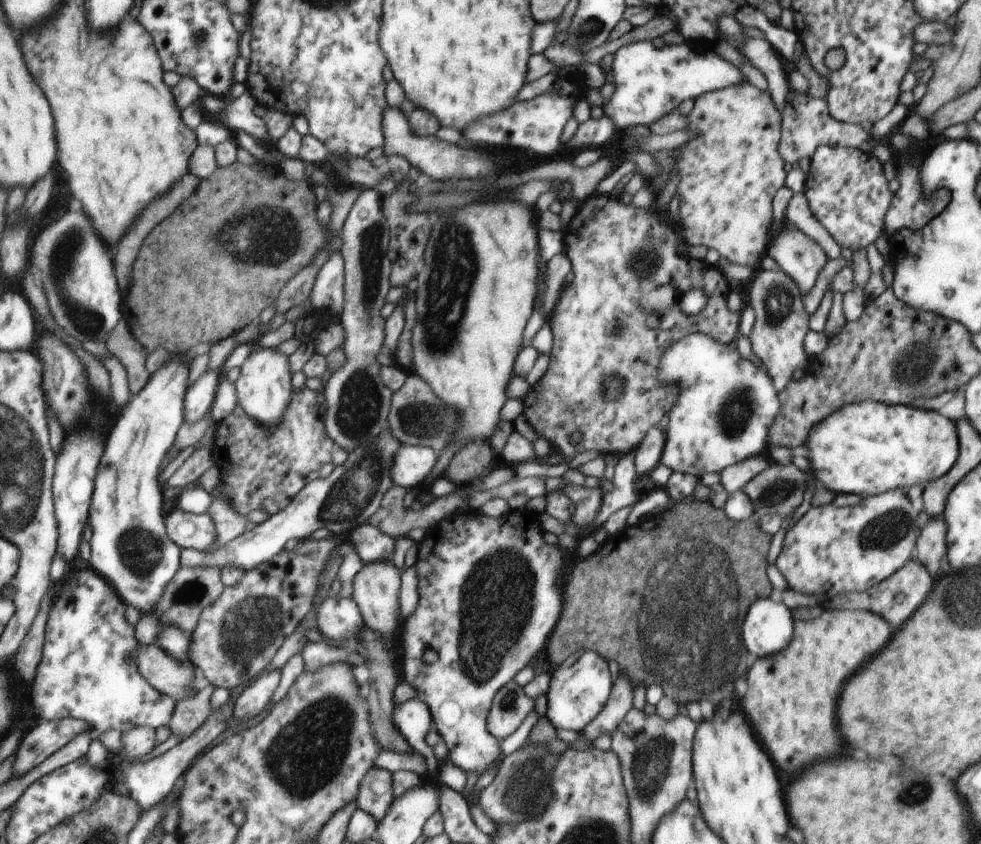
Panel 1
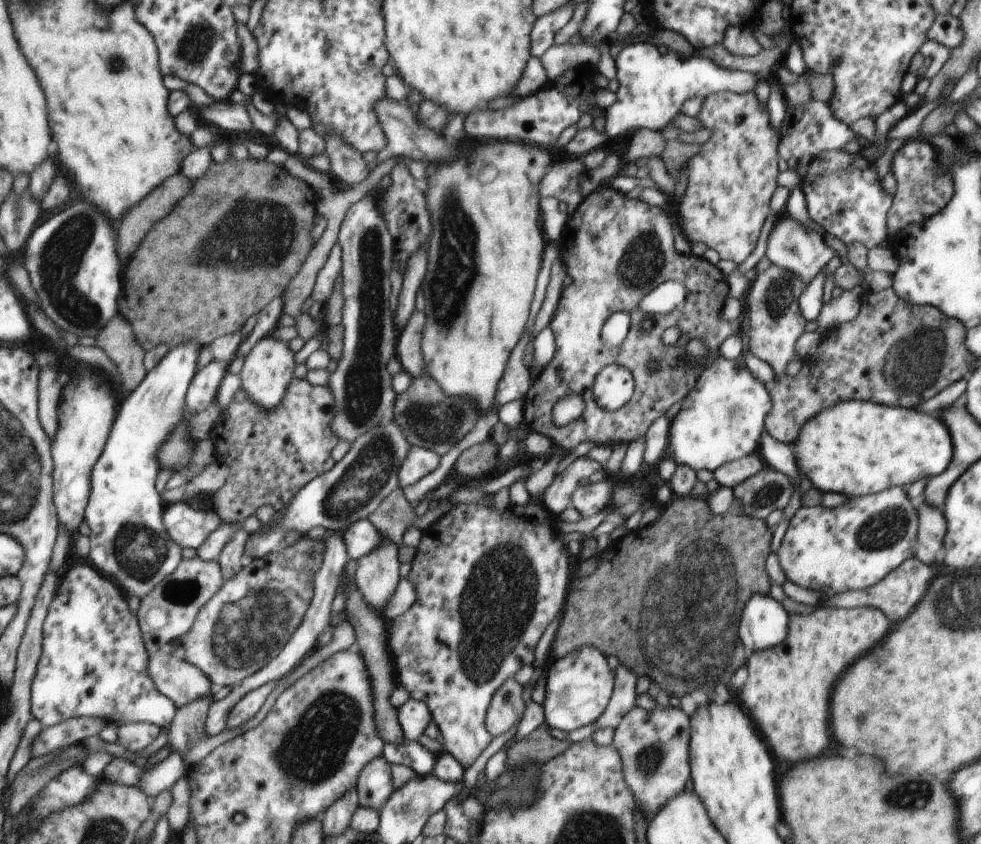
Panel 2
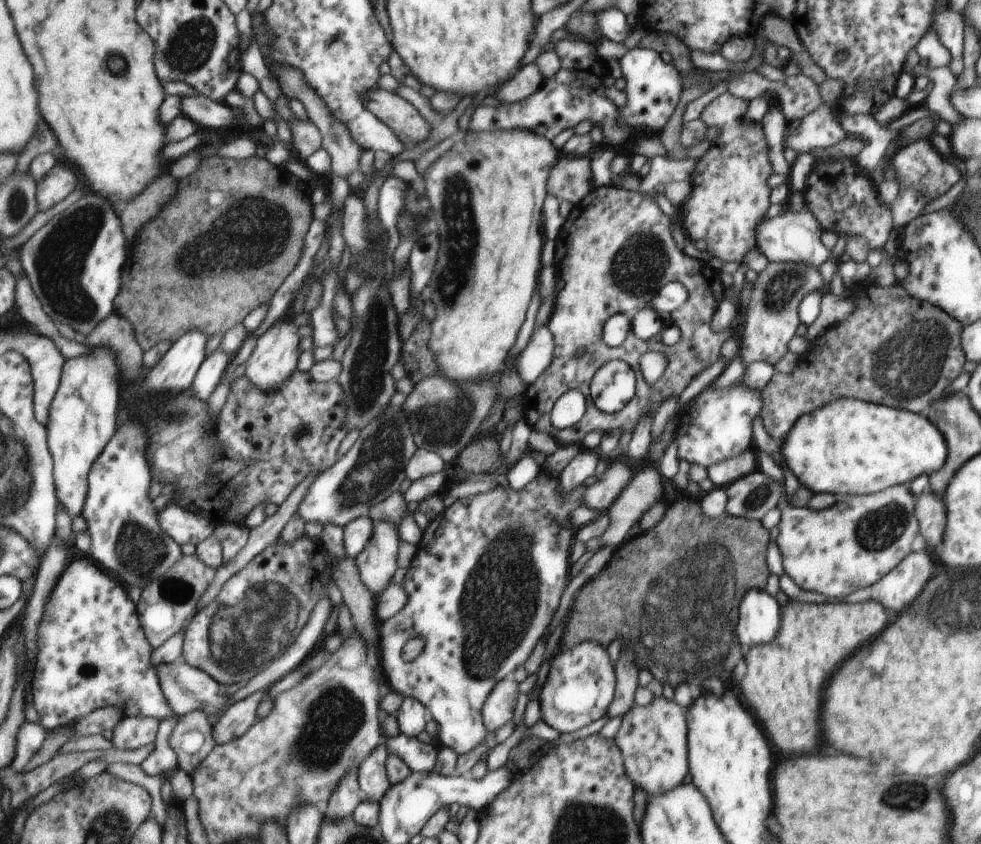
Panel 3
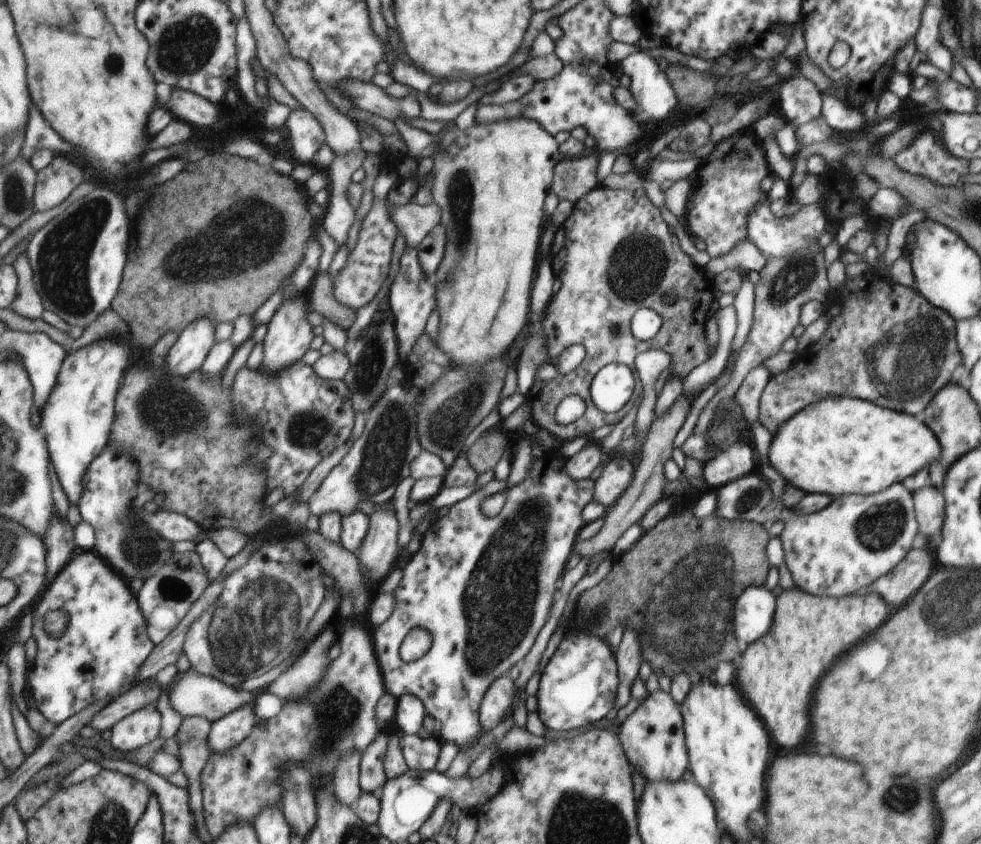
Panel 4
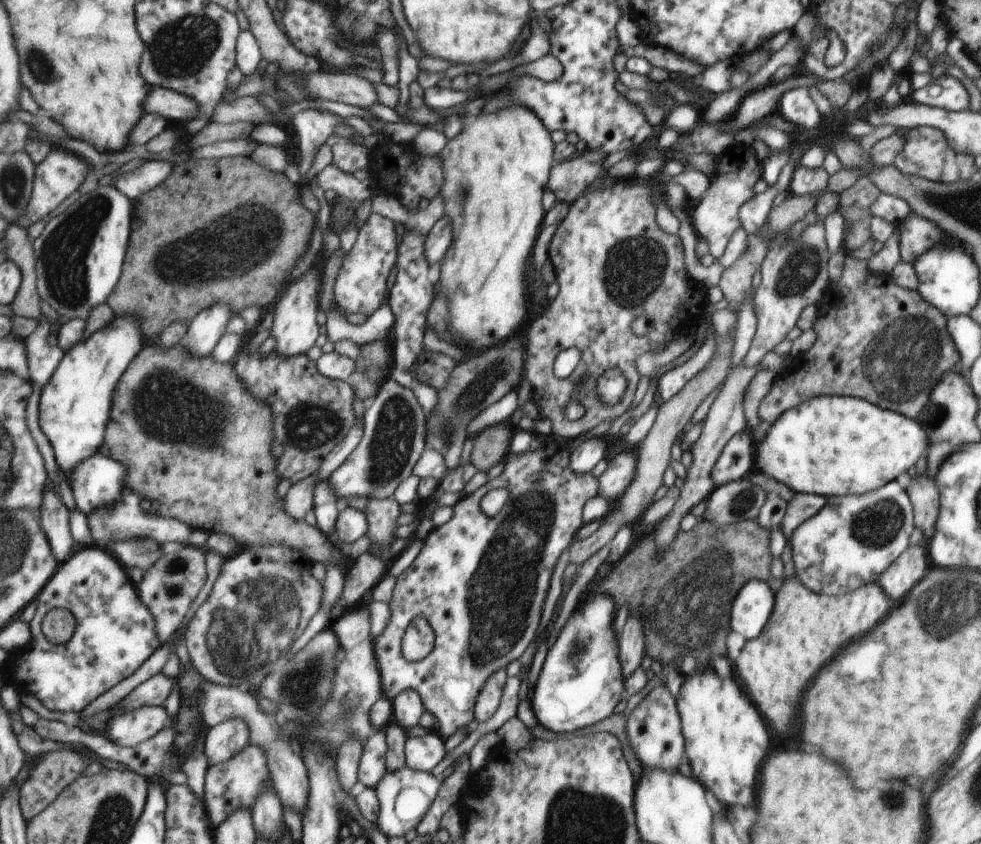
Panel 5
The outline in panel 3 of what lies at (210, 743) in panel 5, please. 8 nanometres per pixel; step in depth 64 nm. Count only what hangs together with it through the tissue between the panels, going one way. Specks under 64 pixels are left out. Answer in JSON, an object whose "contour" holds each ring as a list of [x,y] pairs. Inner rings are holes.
{"contour":[[[269,689],[259,691],[227,710],[226,714],[220,718],[220,722],[214,725],[214,736],[218,740],[218,746],[230,744],[251,731],[259,722],[258,712],[268,692]]]}

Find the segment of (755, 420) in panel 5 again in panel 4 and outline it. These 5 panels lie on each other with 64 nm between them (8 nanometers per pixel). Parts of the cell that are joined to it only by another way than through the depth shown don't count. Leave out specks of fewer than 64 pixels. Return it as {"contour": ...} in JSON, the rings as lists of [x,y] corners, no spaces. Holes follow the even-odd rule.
{"contour":[[[760,421],[752,423],[752,444],[757,449],[758,458],[762,465],[762,472],[769,481],[769,488],[772,491],[772,495],[777,498],[782,497],[786,480],[776,471],[769,463],[768,449],[772,440],[772,434],[762,426]]]}

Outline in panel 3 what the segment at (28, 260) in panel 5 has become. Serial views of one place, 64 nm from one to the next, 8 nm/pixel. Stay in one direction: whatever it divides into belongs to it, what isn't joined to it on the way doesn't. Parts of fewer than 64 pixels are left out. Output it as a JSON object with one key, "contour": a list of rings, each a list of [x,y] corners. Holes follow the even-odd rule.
{"contour":[[[25,271],[20,274],[16,308],[23,319],[38,328],[40,334],[54,338],[58,342],[58,348],[66,354],[66,358],[78,358],[78,356],[92,352],[90,346],[76,341],[72,342],[72,340],[64,338],[62,332],[58,332],[58,324],[46,312],[42,300],[34,290],[30,274]]]}

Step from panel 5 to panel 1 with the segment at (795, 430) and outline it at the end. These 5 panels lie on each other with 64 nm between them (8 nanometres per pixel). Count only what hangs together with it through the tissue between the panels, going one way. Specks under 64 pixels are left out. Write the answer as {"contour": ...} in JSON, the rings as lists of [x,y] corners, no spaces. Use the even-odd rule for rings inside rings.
{"contour":[[[872,402],[847,405],[844,412],[836,412],[832,420],[824,420],[812,436],[810,462],[817,482],[834,492],[852,492],[860,496],[882,494],[894,488],[912,488],[916,484],[926,484],[944,476],[958,460],[960,440],[957,424],[932,410],[919,410],[910,405],[886,405]]]}

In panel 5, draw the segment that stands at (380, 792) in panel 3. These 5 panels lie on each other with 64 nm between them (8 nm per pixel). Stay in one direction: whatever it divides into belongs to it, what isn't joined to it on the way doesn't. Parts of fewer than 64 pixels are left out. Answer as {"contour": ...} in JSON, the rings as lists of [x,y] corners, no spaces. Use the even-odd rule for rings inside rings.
{"contour":[[[384,730],[374,732],[363,745],[358,766],[358,781],[368,788],[375,788],[387,772],[387,735]]]}

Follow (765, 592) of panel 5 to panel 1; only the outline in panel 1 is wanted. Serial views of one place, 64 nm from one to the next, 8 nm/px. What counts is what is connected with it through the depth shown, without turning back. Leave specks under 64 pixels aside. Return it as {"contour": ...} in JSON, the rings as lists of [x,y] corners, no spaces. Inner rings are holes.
{"contour":[[[772,598],[755,601],[749,608],[748,616],[743,624],[743,640],[748,652],[756,659],[768,658],[782,653],[790,644],[794,635],[795,620],[791,610],[783,602],[772,602]]]}

